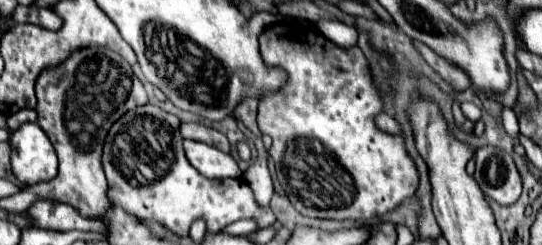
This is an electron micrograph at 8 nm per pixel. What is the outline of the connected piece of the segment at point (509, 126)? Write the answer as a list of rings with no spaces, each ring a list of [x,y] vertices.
[[[504,106],[502,113],[503,126],[506,133],[512,137],[515,144],[519,144],[518,135],[520,134],[517,117],[510,107]]]

